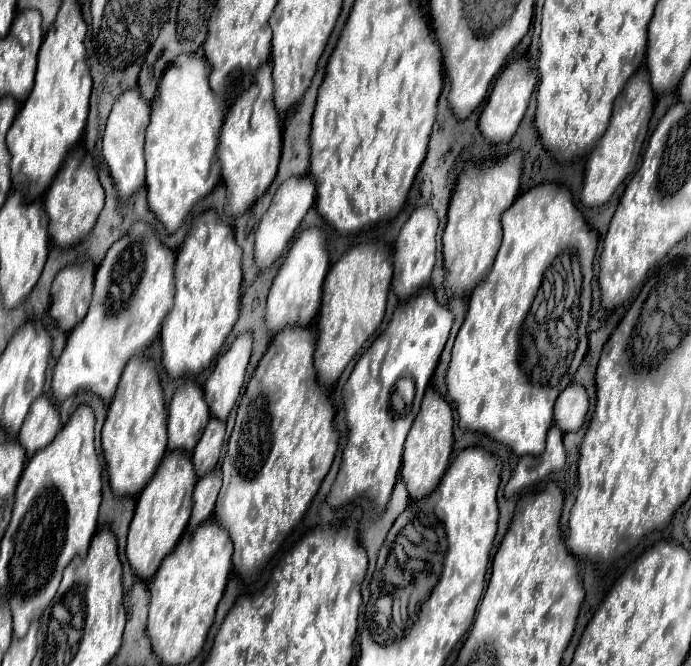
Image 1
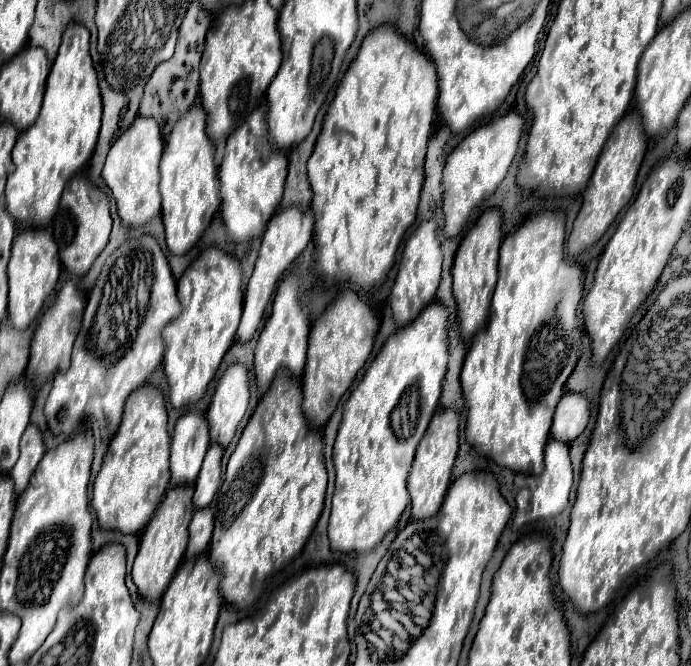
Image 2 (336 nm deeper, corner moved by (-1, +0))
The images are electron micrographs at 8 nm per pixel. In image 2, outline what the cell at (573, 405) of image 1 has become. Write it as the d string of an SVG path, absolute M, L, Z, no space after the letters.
M565 393L557 405L551 425L551 437L571 443L577 439L589 423L589 401L579 393Z

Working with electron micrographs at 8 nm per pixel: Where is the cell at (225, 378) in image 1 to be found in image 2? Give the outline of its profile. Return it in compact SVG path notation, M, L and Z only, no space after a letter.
M243 363L231 365L217 383L211 399L207 421L211 441L227 447L237 433L237 427L247 411L249 403L249 377Z

